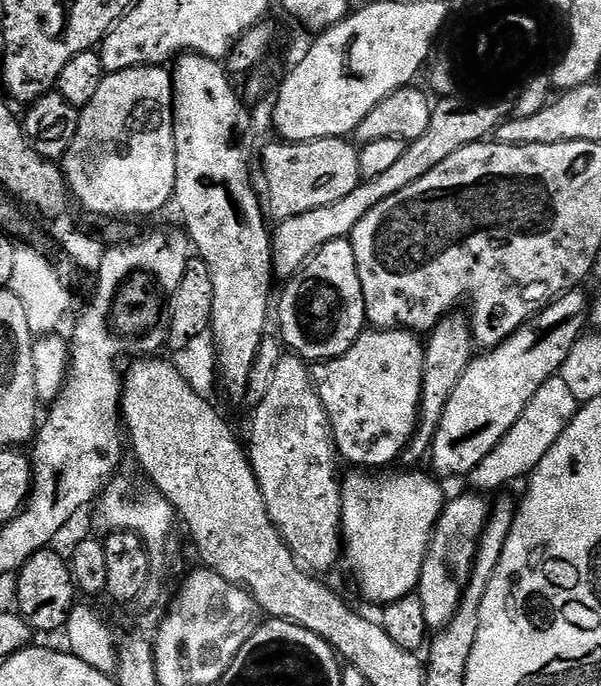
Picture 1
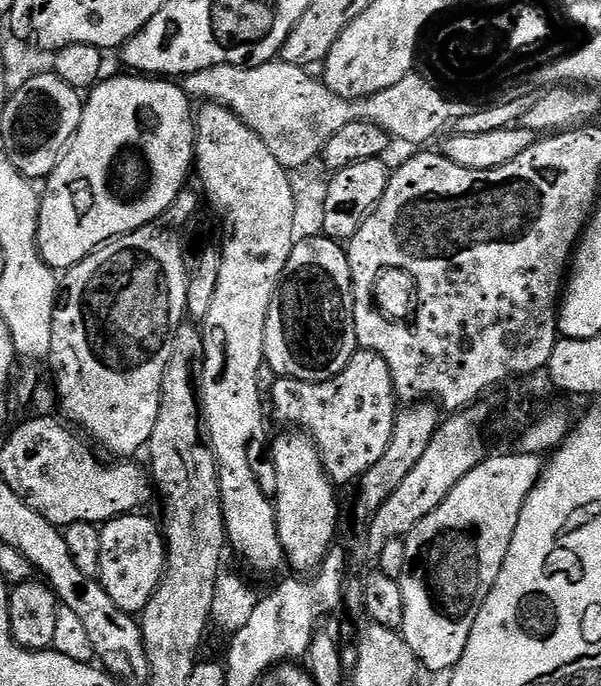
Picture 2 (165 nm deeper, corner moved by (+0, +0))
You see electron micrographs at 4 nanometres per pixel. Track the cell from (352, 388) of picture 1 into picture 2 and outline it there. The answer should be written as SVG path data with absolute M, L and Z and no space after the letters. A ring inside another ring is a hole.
M358 350L346 370L326 382L311 384L280 378L272 388L270 412L284 426L299 426L312 437L328 477L337 486L359 481L386 454L398 415L390 366L378 354Z

